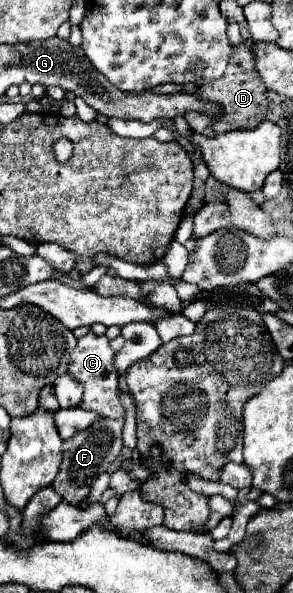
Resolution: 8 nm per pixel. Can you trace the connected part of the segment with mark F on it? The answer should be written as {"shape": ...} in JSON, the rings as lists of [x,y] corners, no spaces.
{"shape":[[[101,418],[87,430],[77,432],[77,436],[63,442],[63,468],[61,468],[63,476],[55,476],[53,488],[67,504],[77,504],[85,500],[97,476],[107,472],[109,466],[119,458],[121,448],[123,448],[121,430],[123,430],[123,420]]]}

